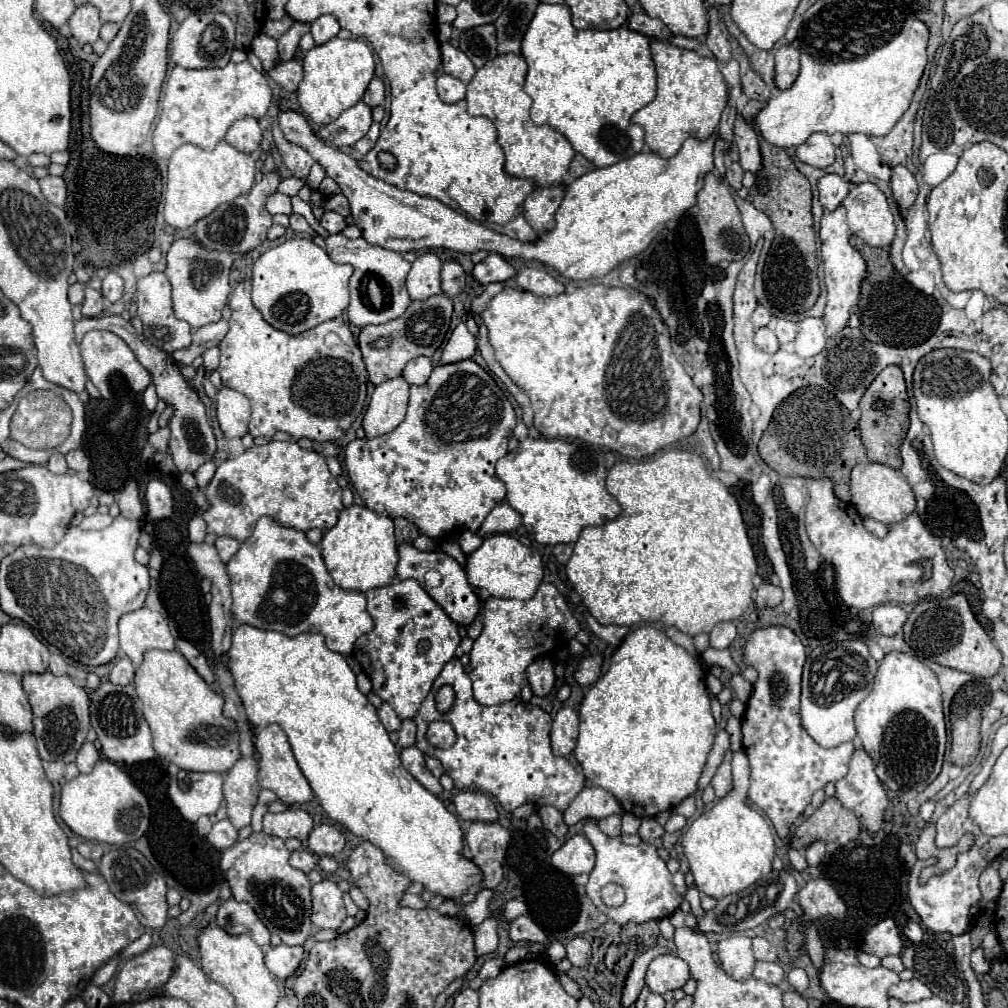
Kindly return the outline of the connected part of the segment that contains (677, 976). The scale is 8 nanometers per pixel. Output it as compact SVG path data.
M665 954L665 956L657 956L649 964L645 982L651 992L665 994L669 990L683 988L689 978L691 978L691 972L687 962L675 954Z

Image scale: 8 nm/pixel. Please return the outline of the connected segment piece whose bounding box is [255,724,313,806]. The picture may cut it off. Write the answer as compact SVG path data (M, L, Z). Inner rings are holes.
M271 724L267 728L261 728L257 732L257 742L255 742L255 748L261 756L259 760L259 776L257 776L257 782L261 788L267 788L267 790L273 790L281 802L285 804L305 804L313 798L313 790L307 782L307 778L303 776L303 772L299 770L295 758L293 758L293 752L291 752L291 746L287 742L287 736L285 732L277 726L277 724Z

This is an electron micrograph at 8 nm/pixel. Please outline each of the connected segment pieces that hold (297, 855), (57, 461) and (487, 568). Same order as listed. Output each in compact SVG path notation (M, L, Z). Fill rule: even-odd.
M295 850L291 854L291 866L305 872L305 874L309 874L315 868L315 858L309 850Z
M53 452L51 454L51 458L49 458L49 462L47 462L47 468L51 470L51 472L55 472L55 474L65 474L69 468L67 468L67 462L65 462L65 458L63 458L63 454L61 452Z
M495 534L487 538L479 550L467 556L467 580L471 586L485 590L493 598L531 600L543 582L543 558L535 548L523 546L519 540L507 534Z

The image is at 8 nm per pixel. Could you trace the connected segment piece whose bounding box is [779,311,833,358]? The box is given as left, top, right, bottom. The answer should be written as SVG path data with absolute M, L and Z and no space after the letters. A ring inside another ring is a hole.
M807 311L803 314L804 318L801 320L785 320L785 322L795 322L795 336L789 344L779 342L779 350L799 354L803 358L815 356L821 350L826 350L827 340L833 336L827 336L827 326L823 322L823 316L815 318L811 317L809 313Z

